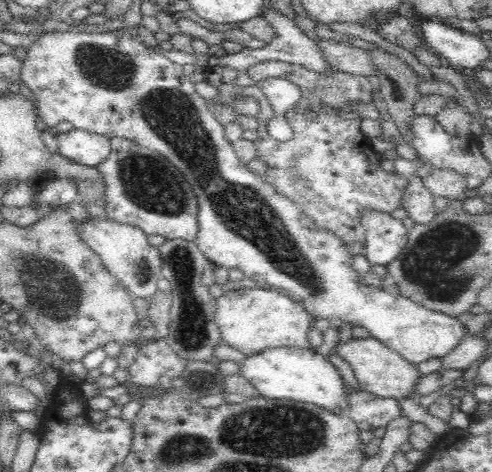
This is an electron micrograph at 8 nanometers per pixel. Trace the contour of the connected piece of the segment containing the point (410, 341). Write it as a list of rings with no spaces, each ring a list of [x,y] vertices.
[[[56,31],[45,34],[38,33],[37,35],[38,41],[27,49],[27,56],[24,61],[21,62],[21,73],[19,76],[25,82],[25,86],[30,88],[36,95],[37,104],[39,105],[39,114],[42,116],[42,119],[46,125],[48,125],[49,129],[54,131],[55,126],[58,125],[60,121],[72,122],[74,128],[94,134],[100,134],[106,136],[108,139],[115,137],[124,138],[133,141],[139,146],[153,149],[167,160],[170,160],[170,163],[182,173],[182,177],[186,178],[194,195],[196,195],[196,201],[198,201],[198,230],[193,241],[209,263],[212,263],[214,266],[225,267],[228,270],[238,270],[244,275],[244,278],[256,281],[262,284],[262,286],[269,286],[271,289],[277,289],[279,292],[287,294],[291,299],[299,301],[313,320],[328,320],[329,322],[331,320],[340,320],[340,322],[345,322],[349,325],[362,326],[362,328],[368,330],[370,337],[374,337],[382,341],[386,346],[398,351],[398,353],[406,357],[410,363],[417,364],[418,362],[424,362],[432,356],[440,356],[443,358],[453,346],[456,346],[456,343],[464,335],[470,335],[465,331],[465,328],[458,322],[456,317],[444,314],[443,312],[434,312],[433,310],[419,305],[409,298],[406,298],[406,296],[400,295],[399,290],[392,293],[386,291],[382,287],[362,282],[362,274],[354,270],[353,259],[355,255],[350,251],[350,247],[346,247],[344,241],[342,241],[336,233],[330,231],[330,229],[316,225],[316,222],[312,221],[310,217],[306,220],[306,216],[304,216],[305,212],[303,212],[303,207],[300,204],[297,204],[293,198],[289,198],[286,194],[281,194],[267,180],[265,175],[261,176],[260,174],[256,174],[254,170],[250,170],[247,163],[243,162],[241,158],[237,156],[233,144],[226,139],[225,125],[215,116],[212,110],[212,104],[206,101],[206,99],[196,91],[195,83],[184,74],[184,69],[181,64],[170,60],[166,54],[156,53],[156,51],[148,49],[148,47],[134,41],[134,39],[130,39],[130,37],[118,37],[110,32],[76,33]]]

